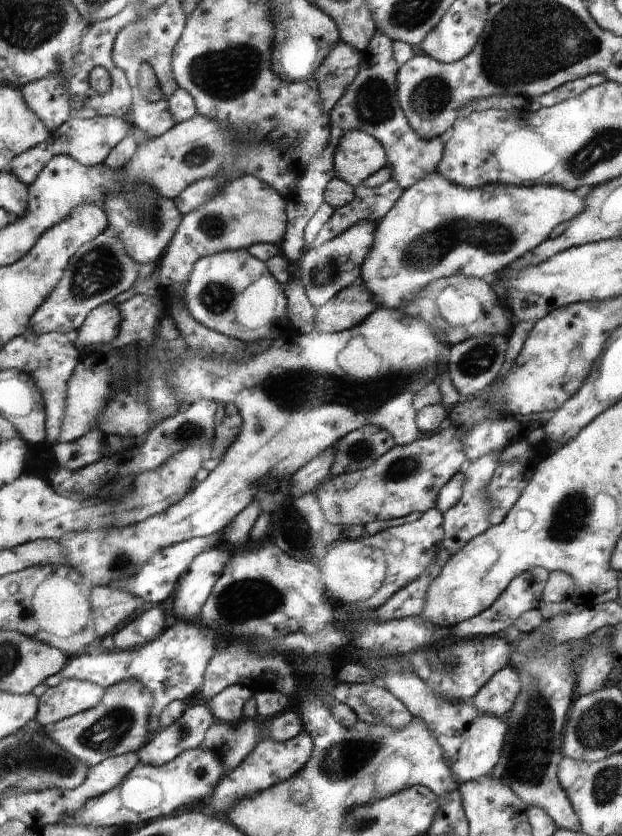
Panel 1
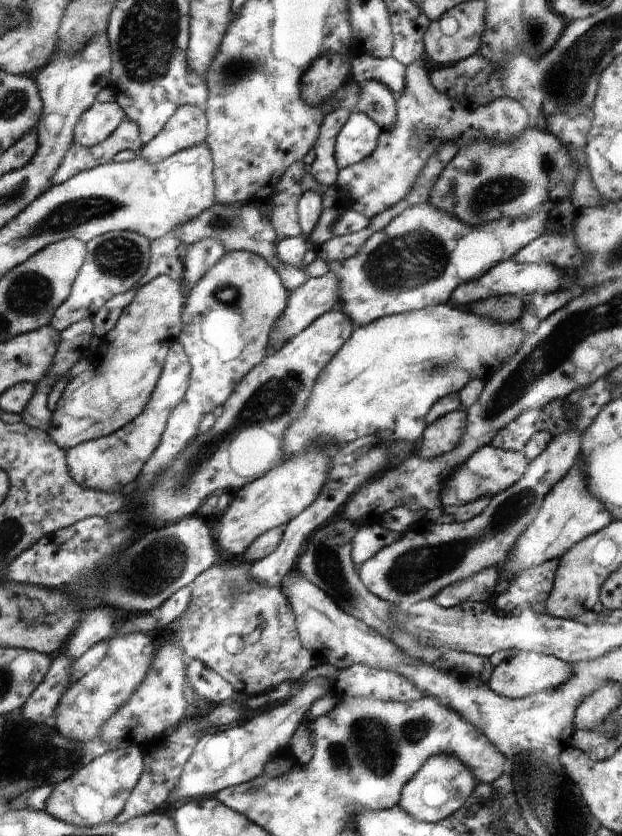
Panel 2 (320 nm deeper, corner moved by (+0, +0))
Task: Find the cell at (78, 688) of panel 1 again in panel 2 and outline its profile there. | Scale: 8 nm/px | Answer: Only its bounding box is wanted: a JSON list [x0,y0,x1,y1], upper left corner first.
[54,632,154,741]

